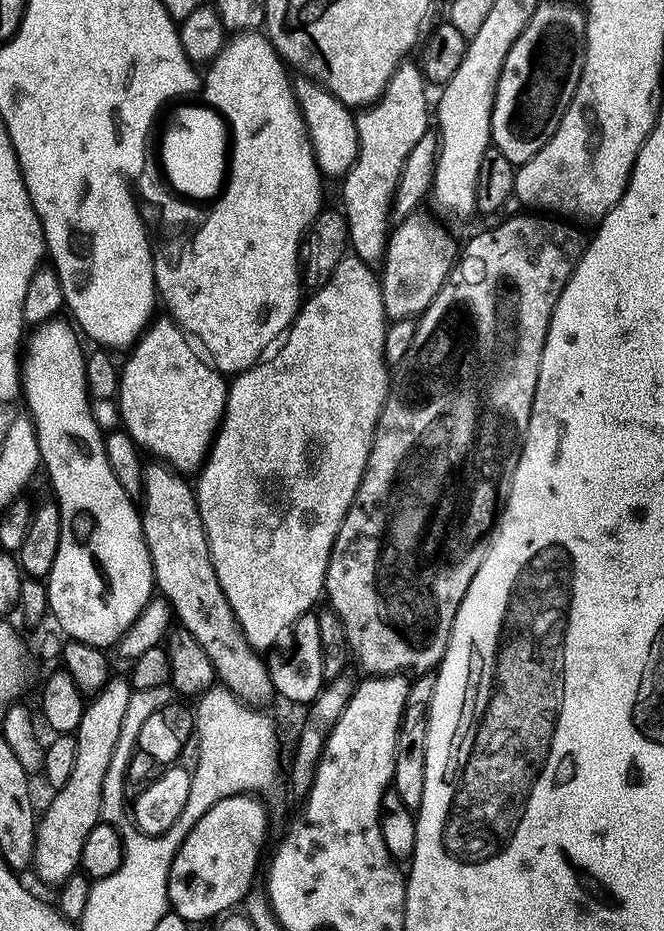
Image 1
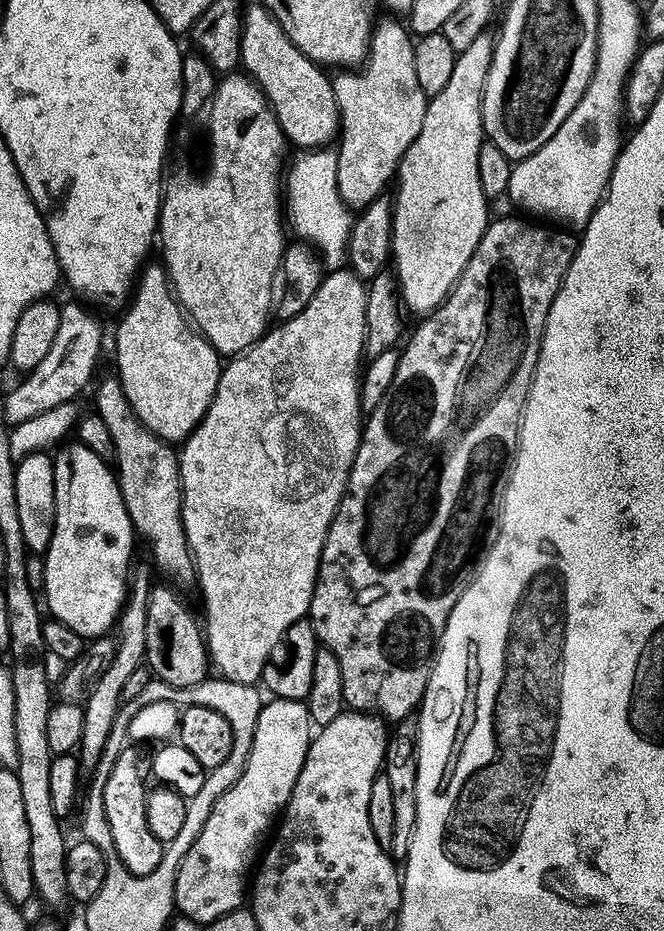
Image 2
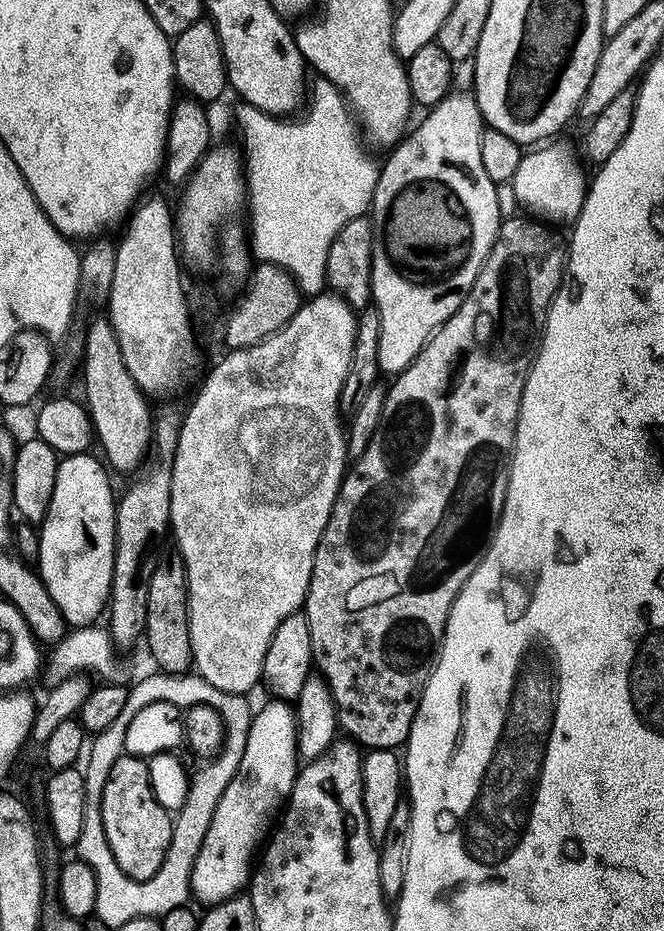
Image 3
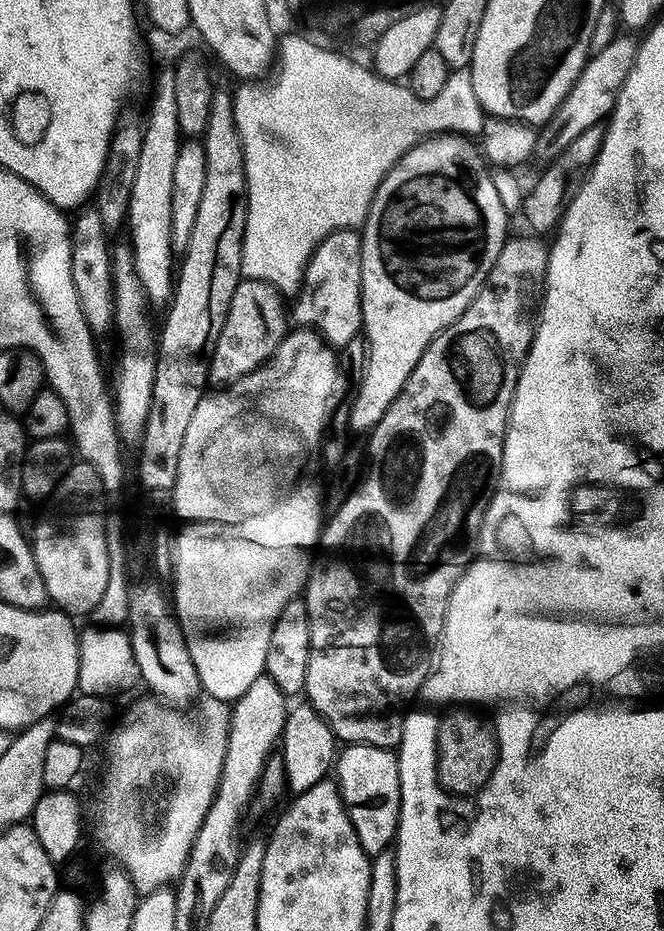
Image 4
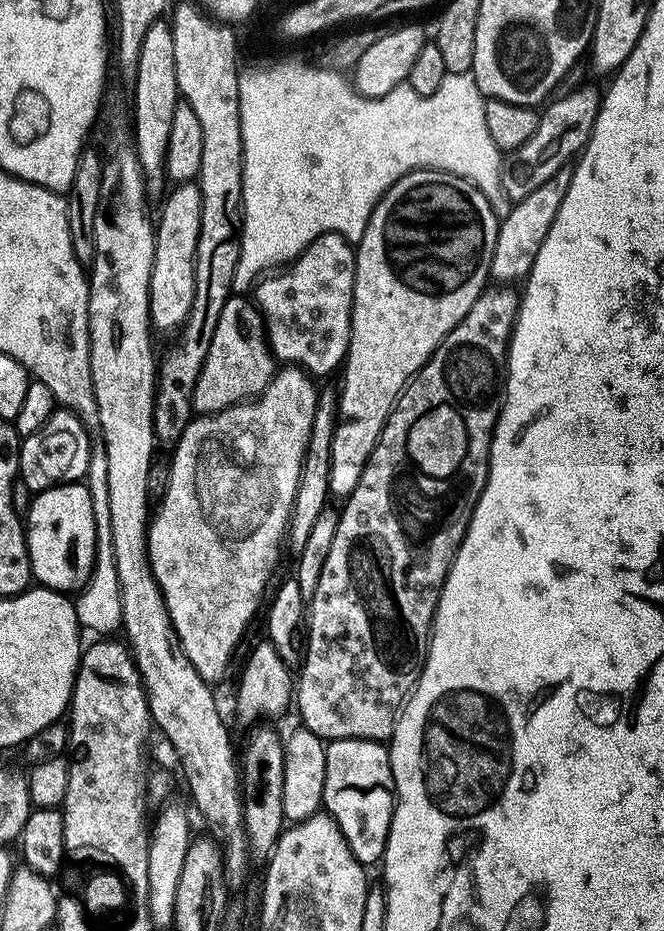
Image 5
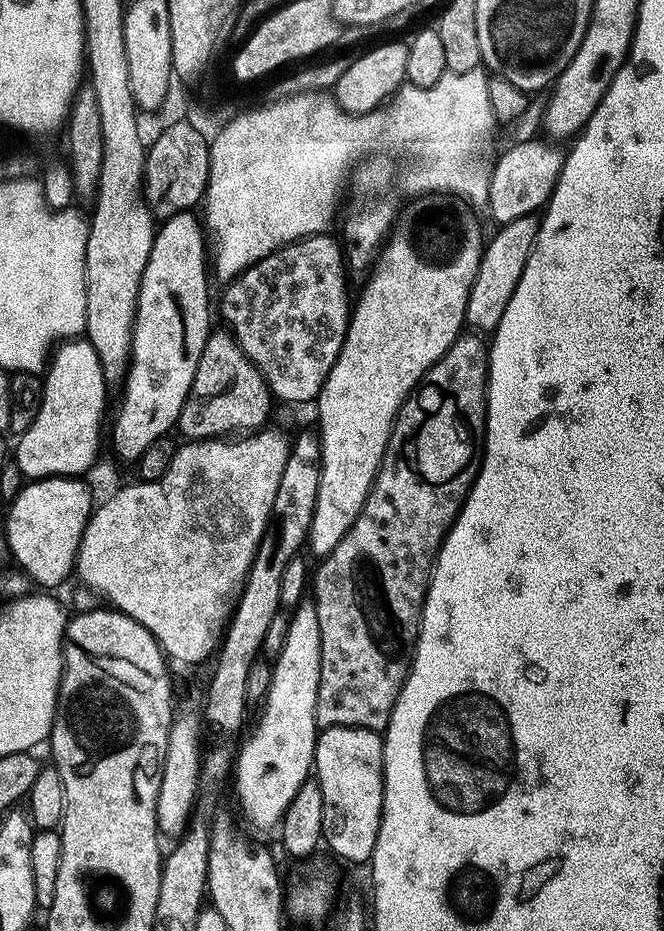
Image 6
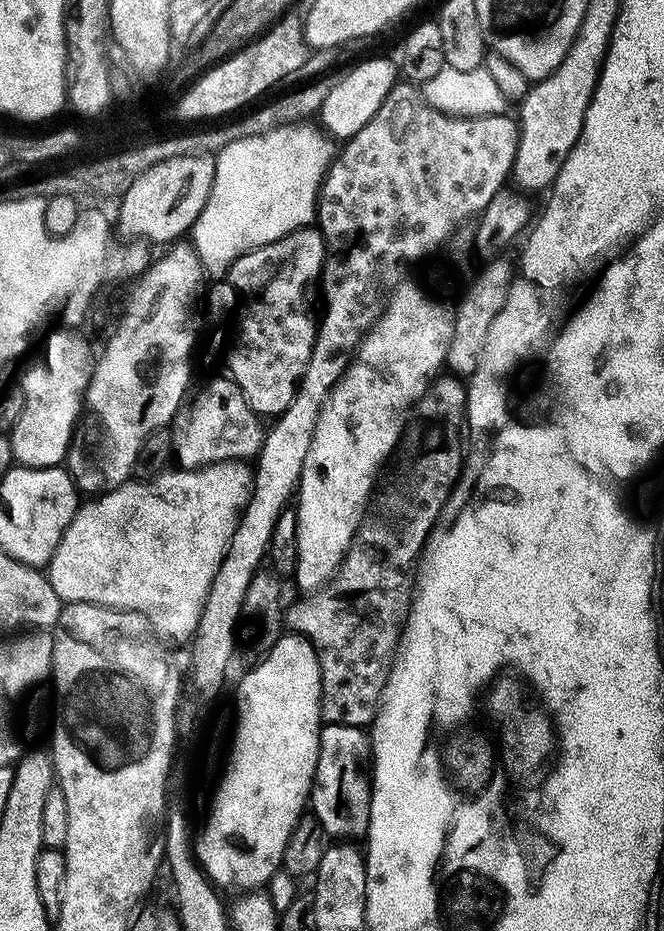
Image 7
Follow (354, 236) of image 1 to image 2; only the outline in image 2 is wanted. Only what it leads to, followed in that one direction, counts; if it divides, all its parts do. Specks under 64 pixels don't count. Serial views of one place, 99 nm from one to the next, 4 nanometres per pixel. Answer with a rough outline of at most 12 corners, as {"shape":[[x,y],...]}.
{"shape":[[399,19],[331,77],[338,194],[385,195],[429,97]]}

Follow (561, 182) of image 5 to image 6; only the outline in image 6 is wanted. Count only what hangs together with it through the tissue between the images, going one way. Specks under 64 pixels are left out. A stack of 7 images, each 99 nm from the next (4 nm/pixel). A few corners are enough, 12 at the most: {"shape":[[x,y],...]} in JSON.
{"shape":[[535,215],[491,233],[465,321],[500,324],[538,238]]}

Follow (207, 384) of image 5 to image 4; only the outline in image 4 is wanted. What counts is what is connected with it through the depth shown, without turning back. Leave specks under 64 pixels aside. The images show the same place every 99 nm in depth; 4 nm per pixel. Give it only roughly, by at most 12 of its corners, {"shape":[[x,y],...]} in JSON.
{"shape":[[241,279],[208,367],[227,386],[290,328],[272,284]]}

